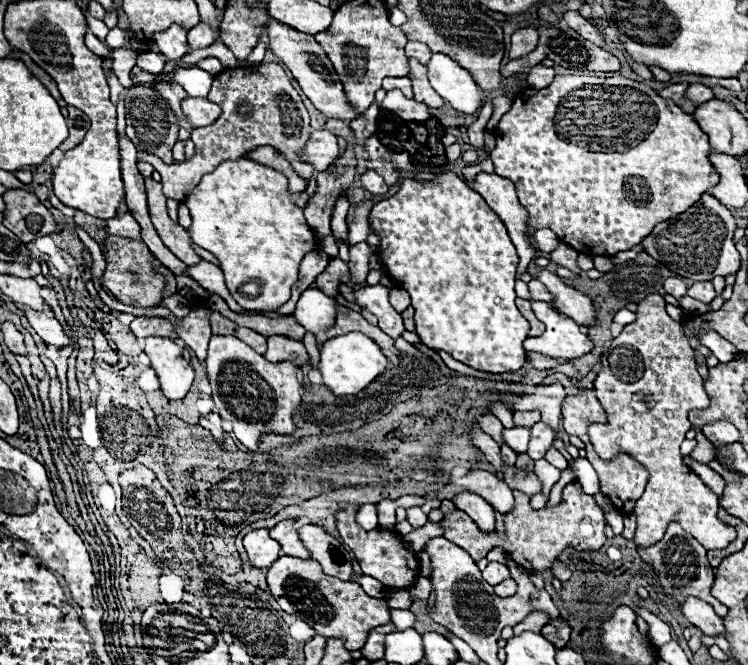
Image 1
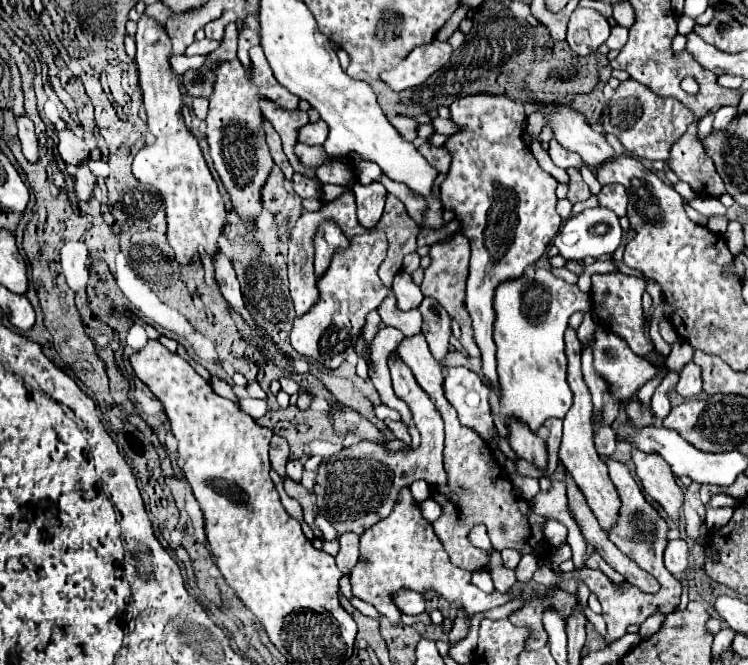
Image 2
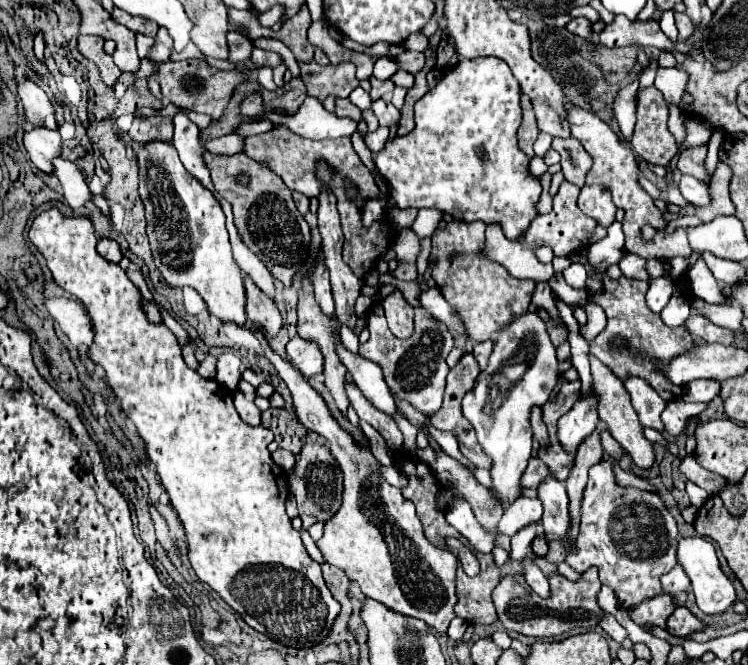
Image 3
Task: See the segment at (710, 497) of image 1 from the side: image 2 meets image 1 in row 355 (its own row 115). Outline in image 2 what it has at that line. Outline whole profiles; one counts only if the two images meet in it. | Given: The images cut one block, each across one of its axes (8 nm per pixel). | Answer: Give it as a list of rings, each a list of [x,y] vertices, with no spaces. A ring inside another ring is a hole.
[[[626,80],[616,88],[616,94],[612,96],[610,118],[618,120],[604,122],[604,130],[614,132],[628,152],[636,154],[638,158],[664,162],[670,158],[672,144],[686,132],[688,124],[694,122],[694,114],[684,104],[676,102],[674,98],[660,98],[636,80]]]

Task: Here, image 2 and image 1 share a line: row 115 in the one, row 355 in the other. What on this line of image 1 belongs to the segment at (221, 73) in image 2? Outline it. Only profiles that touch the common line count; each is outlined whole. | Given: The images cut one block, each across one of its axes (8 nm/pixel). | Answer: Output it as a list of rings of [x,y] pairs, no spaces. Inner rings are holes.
[[[212,336],[210,348],[208,348],[208,358],[206,358],[206,370],[208,370],[208,380],[212,386],[212,398],[216,404],[218,414],[232,422],[232,432],[234,436],[252,452],[258,450],[258,442],[262,434],[274,432],[282,436],[290,436],[296,432],[294,424],[294,412],[300,406],[302,398],[302,384],[298,380],[298,366],[294,362],[268,362],[262,354],[254,352],[250,346],[246,346],[242,340],[236,336]]]

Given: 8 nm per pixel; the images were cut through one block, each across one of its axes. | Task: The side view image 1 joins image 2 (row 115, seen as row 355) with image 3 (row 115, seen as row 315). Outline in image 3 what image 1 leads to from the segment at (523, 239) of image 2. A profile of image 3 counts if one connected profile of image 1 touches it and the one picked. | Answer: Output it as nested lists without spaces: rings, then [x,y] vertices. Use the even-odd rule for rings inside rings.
[[[464,58],[464,60],[460,60],[458,66],[454,66],[452,70],[448,70],[438,80],[438,84],[416,102],[414,114],[416,114],[416,126],[414,126],[414,130],[410,130],[406,136],[396,136],[396,138],[388,140],[386,146],[374,158],[376,168],[380,170],[380,174],[390,184],[390,196],[396,200],[398,208],[408,208],[408,206],[414,206],[414,208],[436,208],[436,210],[440,210],[444,214],[450,214],[454,220],[464,220],[464,222],[484,220],[486,224],[488,222],[500,222],[502,228],[504,228],[504,234],[508,234],[508,238],[518,238],[528,228],[528,224],[532,222],[532,218],[536,216],[536,208],[534,206],[538,202],[538,196],[540,196],[542,188],[540,188],[540,184],[538,184],[536,178],[528,176],[528,158],[524,156],[524,152],[516,144],[516,130],[518,130],[520,118],[522,118],[520,88],[518,88],[518,82],[516,82],[514,74],[508,68],[508,64],[502,62],[500,58],[472,58],[472,60]]]

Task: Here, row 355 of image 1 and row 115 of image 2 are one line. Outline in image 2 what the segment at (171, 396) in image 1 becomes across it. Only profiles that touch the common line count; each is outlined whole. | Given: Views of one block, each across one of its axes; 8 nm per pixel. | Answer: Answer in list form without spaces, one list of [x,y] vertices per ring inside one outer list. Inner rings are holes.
[[[142,14],[136,32],[136,66],[140,72],[140,88],[148,114],[150,138],[146,146],[134,156],[132,174],[136,180],[158,188],[166,212],[166,240],[174,250],[176,262],[180,266],[188,266],[202,258],[214,258],[220,252],[218,238],[226,226],[226,210],[218,192],[218,184],[206,166],[200,146],[184,126],[180,112],[180,82],[170,70],[170,54],[172,44],[164,28]]]

